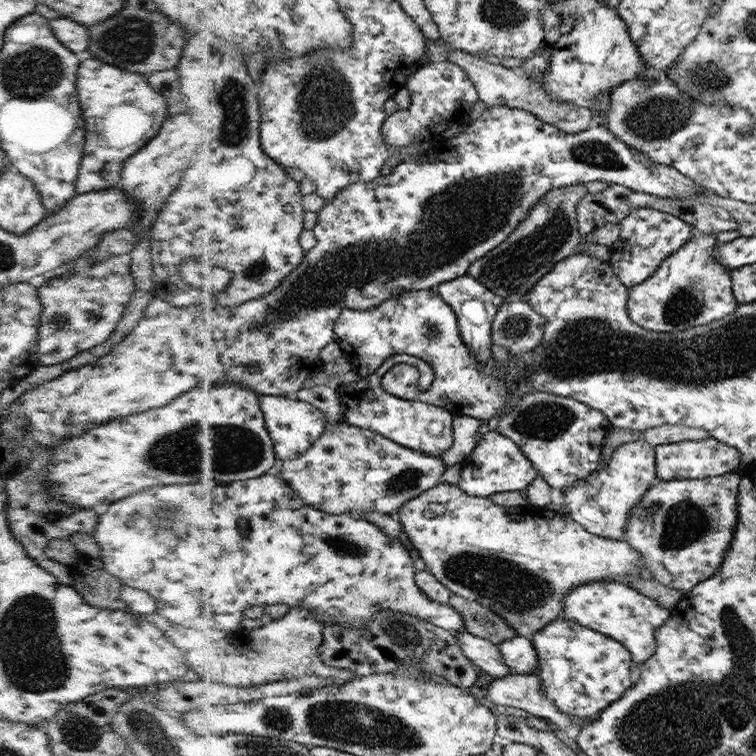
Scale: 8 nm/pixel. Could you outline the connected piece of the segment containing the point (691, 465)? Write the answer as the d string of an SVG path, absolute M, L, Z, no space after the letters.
M708 437L704 440L684 440L679 443L661 444L656 447L656 465L659 480L698 480L720 476L734 471L741 458L741 452L720 440Z

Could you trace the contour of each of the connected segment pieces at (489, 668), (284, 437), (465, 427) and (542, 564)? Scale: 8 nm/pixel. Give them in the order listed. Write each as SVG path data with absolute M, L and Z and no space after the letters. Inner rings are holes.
M466 630L456 633L455 636L462 653L486 674L495 679L511 674L511 668L506 664L505 658L502 658L498 645L491 644L488 640L474 636Z
M261 395L261 405L275 442L278 460L296 460L310 450L327 432L326 413L320 408L297 398L276 395Z
M455 417L453 419L453 446L448 452L444 452L442 460L448 467L458 462L464 462L472 454L476 443L480 439L478 428L482 421L472 417Z
M441 482L424 495L409 500L399 510L399 521L426 562L426 568L450 588L451 594L484 604L486 608L504 618L504 621L523 637L531 638L558 619L560 613L565 610L563 598L575 586L605 578L628 586L638 577L650 581L650 572L645 567L643 556L628 541L596 536L578 524L570 514L527 503L503 507L489 497L470 496L458 485L446 482ZM434 504L442 504L447 508L447 512L436 514L432 508Z

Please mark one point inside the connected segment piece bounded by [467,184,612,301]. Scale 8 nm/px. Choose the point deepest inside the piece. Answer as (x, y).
(551, 232)

